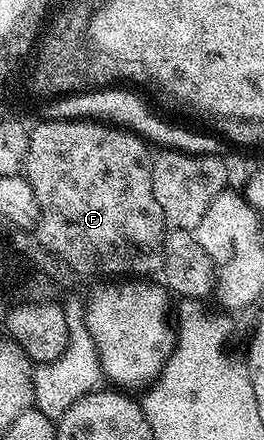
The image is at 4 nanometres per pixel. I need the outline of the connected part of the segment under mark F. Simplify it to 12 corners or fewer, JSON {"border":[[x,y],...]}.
{"border":[[41,120],[23,177],[80,270],[149,274],[167,227],[150,147]]}

